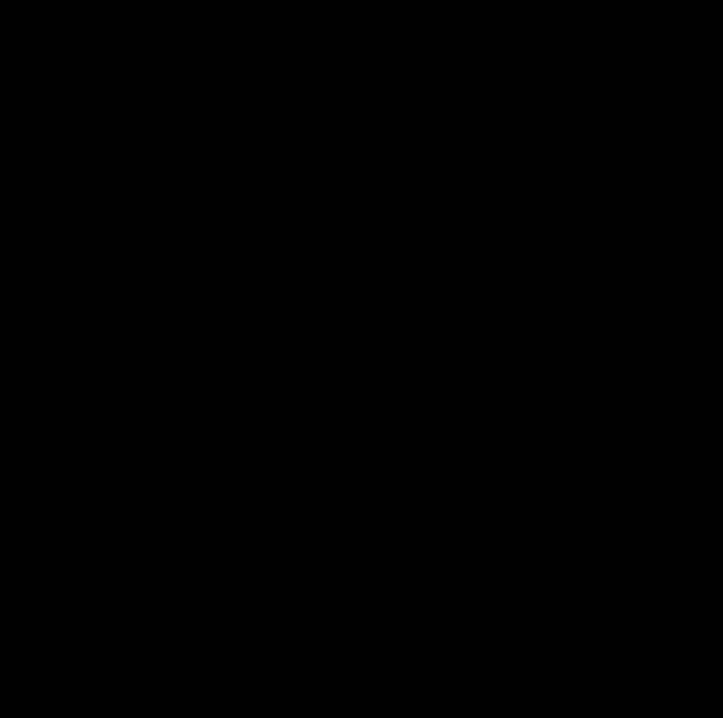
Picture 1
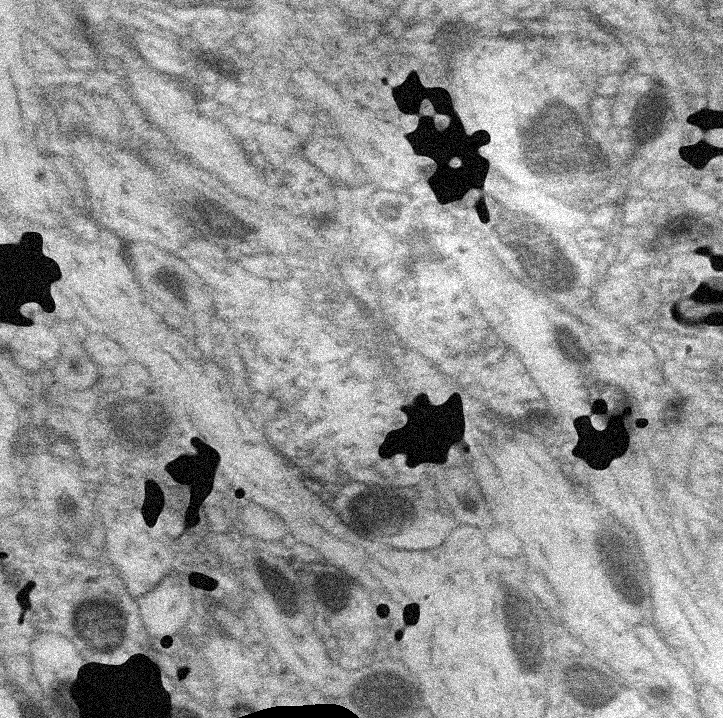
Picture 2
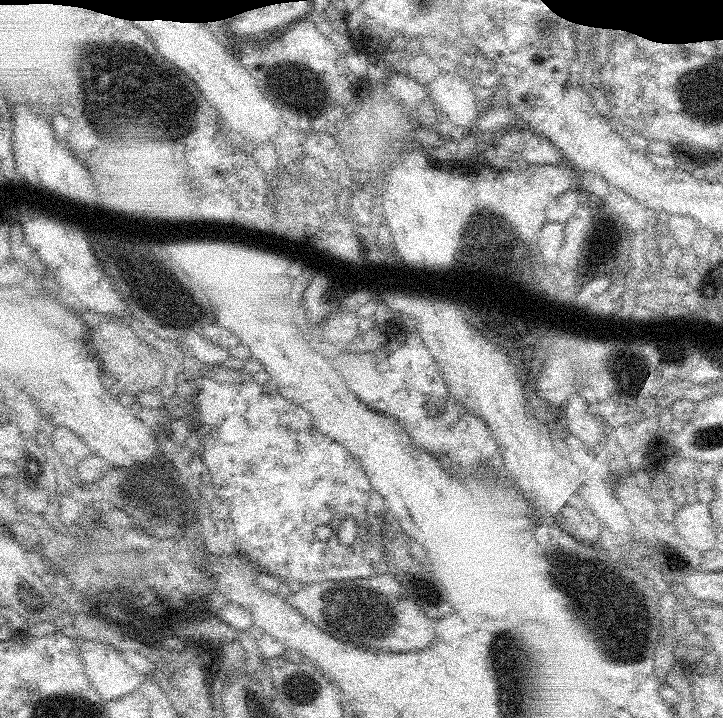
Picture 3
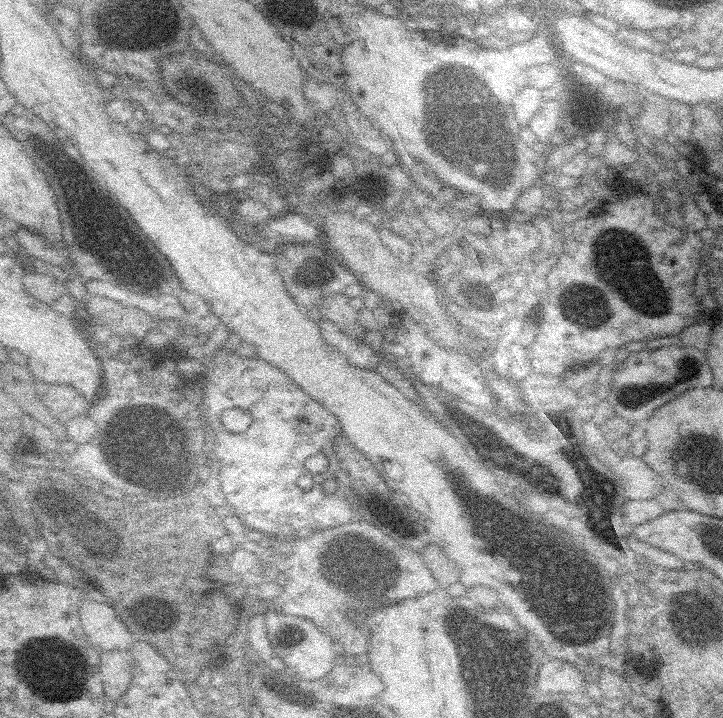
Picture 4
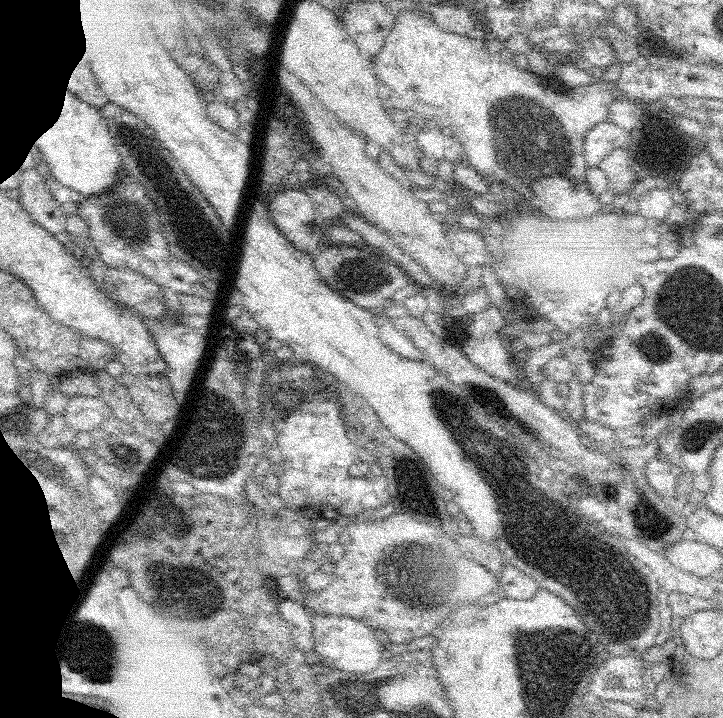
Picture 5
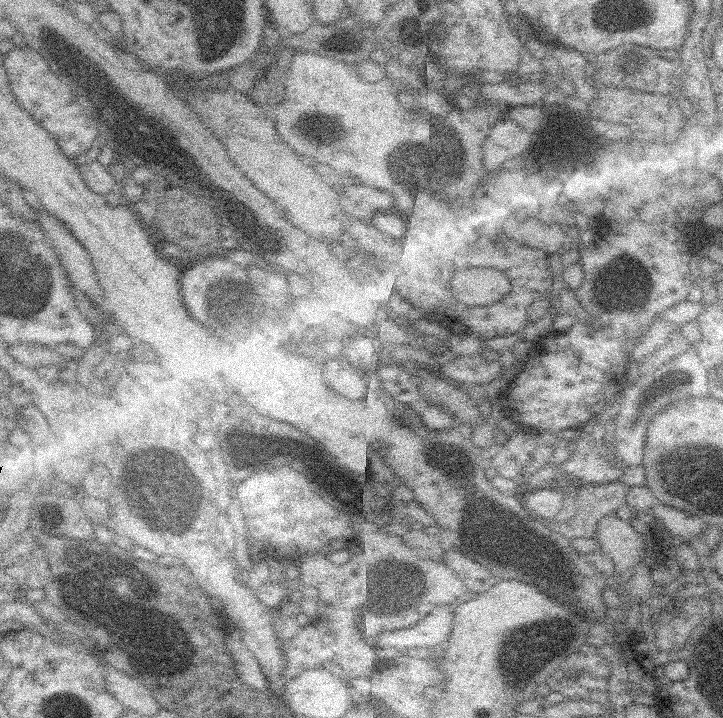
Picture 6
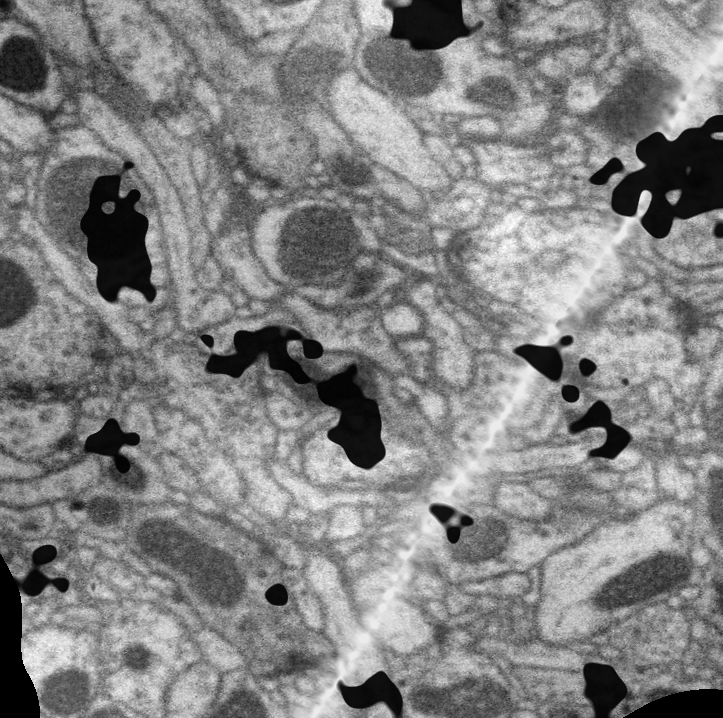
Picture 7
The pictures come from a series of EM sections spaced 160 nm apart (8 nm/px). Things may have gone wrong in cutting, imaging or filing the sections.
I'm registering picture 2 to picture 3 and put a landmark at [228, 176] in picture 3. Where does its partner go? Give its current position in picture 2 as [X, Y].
[283, 39]

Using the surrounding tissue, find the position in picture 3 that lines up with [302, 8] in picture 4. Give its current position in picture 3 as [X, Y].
[311, 88]

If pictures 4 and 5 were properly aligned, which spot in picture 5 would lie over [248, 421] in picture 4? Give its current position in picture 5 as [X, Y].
[294, 413]

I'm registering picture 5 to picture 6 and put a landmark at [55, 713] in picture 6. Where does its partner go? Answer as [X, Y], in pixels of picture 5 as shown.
[78, 641]

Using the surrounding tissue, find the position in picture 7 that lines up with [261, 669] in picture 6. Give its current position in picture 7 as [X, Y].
[330, 615]

